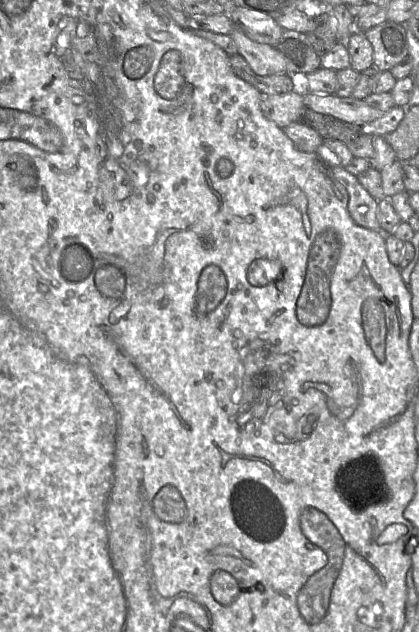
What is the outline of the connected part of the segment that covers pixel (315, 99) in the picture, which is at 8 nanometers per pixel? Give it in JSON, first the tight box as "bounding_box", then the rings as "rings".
{"bounding_box":[305,92,386,126],"rings":[[[305,92],[305,105],[312,110],[345,122],[367,126],[386,112],[371,107],[365,100],[339,97],[335,94]]]}

